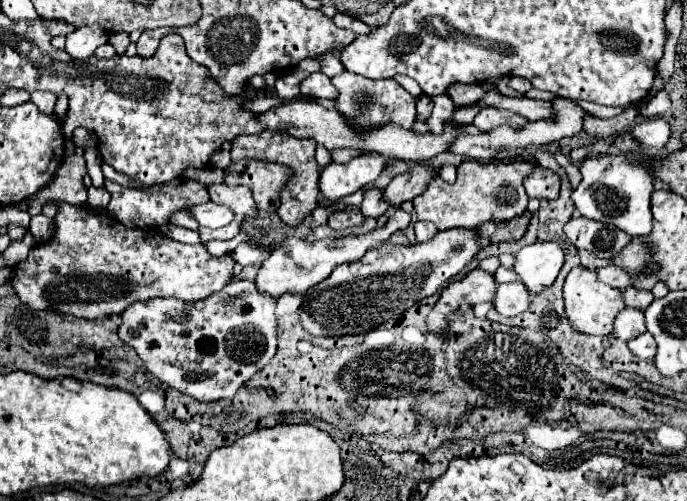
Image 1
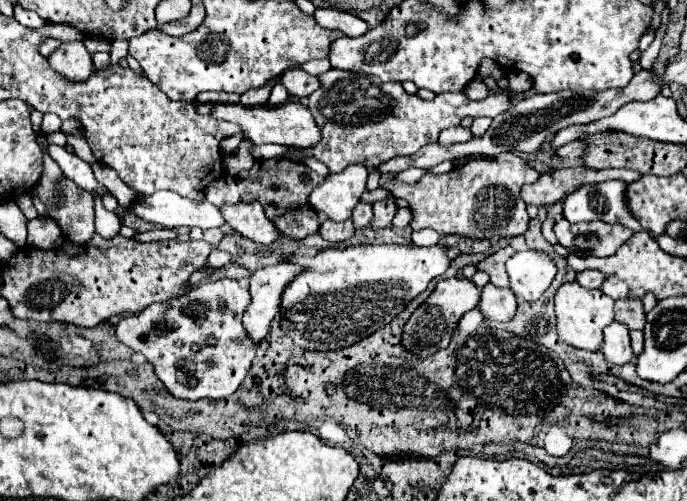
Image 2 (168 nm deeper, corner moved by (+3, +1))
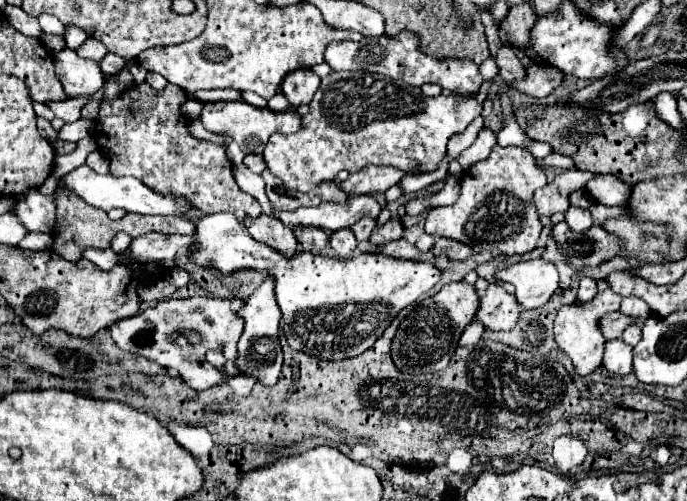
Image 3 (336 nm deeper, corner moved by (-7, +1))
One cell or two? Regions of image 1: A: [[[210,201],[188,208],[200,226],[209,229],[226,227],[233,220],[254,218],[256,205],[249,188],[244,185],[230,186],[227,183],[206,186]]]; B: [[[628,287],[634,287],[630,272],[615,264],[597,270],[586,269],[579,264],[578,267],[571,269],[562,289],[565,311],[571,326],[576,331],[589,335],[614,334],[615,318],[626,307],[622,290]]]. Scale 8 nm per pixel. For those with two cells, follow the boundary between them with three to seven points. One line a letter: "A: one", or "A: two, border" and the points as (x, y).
A: two, border (210, 200), (225, 204), (237, 218)
B: two, border (596, 270), (596, 277), (601, 282), (621, 290)

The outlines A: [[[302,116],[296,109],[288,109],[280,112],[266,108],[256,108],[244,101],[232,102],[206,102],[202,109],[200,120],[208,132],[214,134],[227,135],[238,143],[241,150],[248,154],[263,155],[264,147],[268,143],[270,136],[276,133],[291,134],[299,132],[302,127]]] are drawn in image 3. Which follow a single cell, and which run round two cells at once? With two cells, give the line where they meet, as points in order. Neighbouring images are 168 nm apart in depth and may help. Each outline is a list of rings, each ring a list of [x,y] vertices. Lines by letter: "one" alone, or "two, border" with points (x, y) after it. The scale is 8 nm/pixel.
A: one

